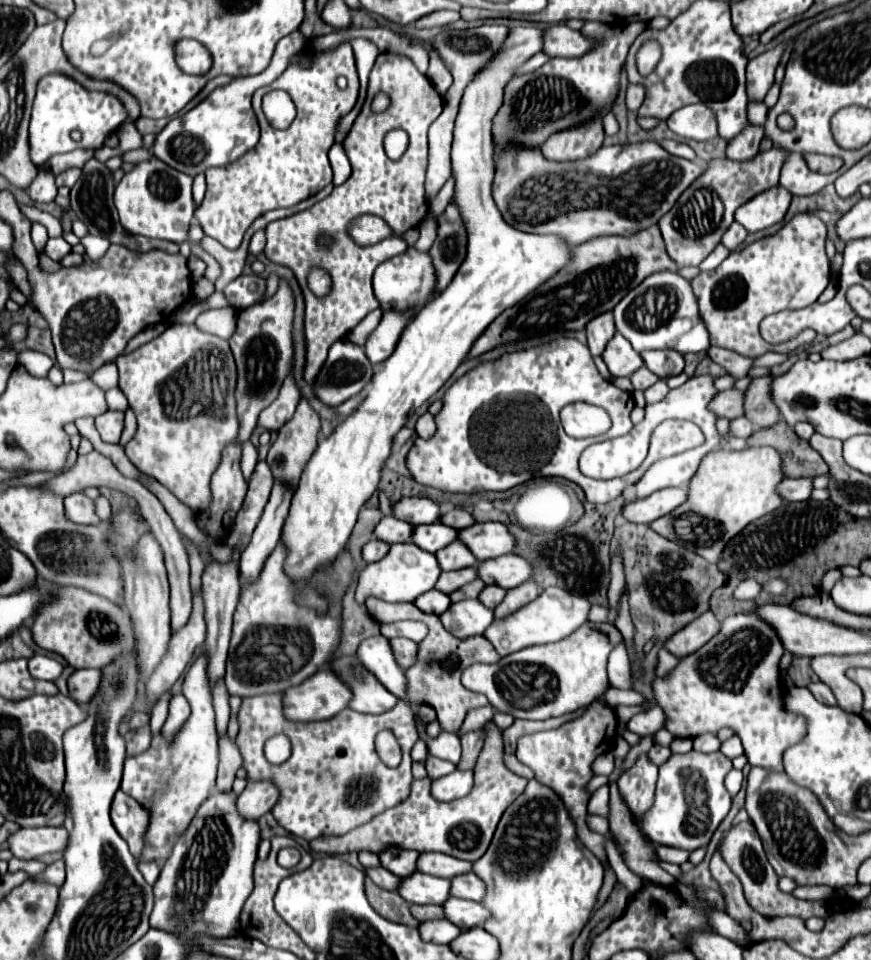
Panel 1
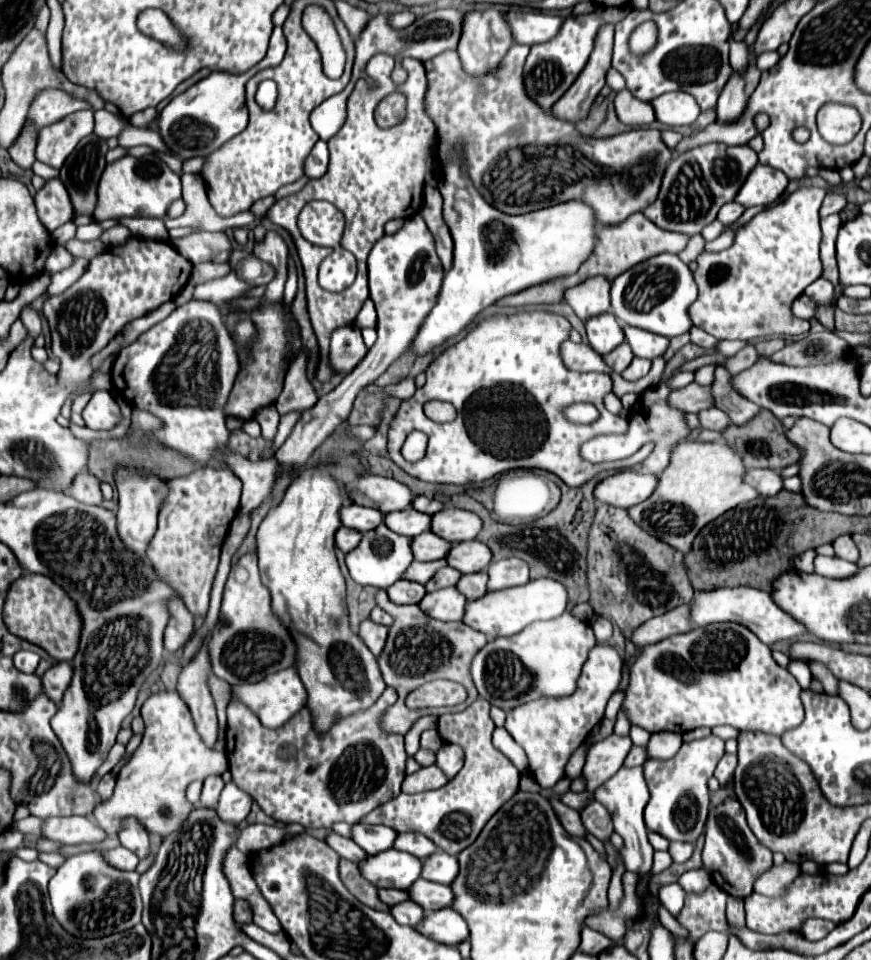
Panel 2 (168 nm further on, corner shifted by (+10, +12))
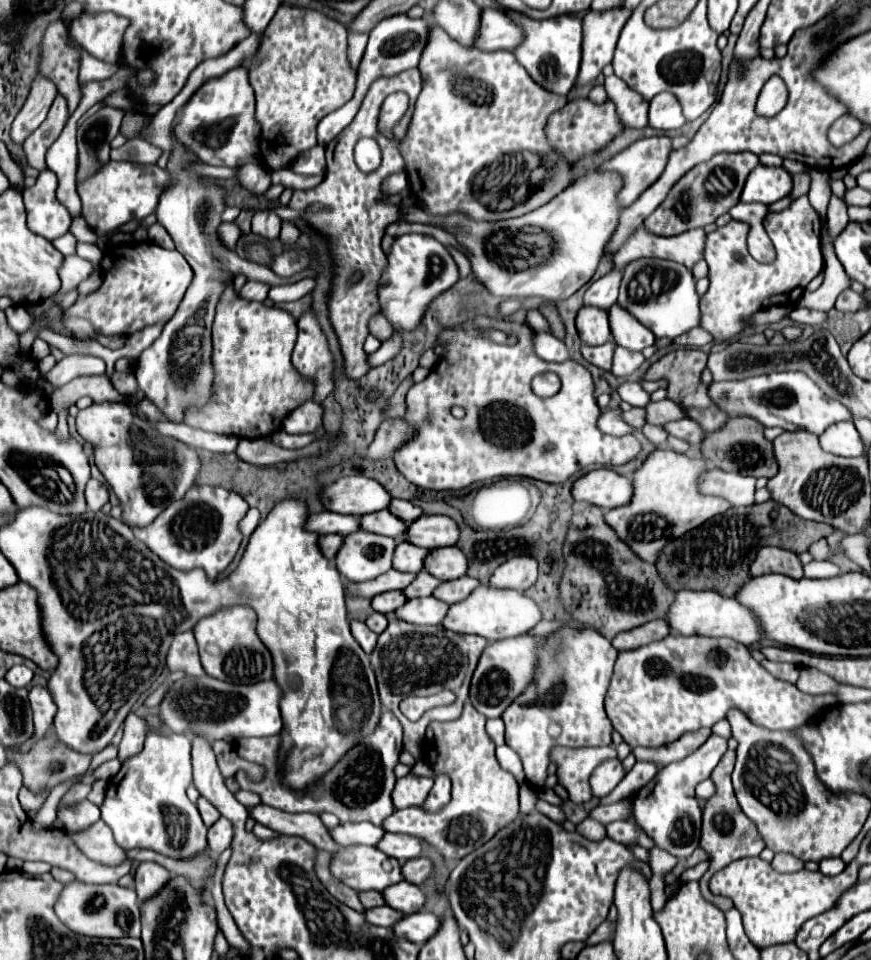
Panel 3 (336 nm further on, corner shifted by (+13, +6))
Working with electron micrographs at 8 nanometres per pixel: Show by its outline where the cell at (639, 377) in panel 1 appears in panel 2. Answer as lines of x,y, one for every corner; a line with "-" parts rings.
624,342
624,344
618,346
616,350
612,350
608,356
604,356
604,360
606,360
606,364
608,364
614,372
622,374
622,370
626,370
626,368
630,366
630,360
634,360
634,354
632,354
630,346

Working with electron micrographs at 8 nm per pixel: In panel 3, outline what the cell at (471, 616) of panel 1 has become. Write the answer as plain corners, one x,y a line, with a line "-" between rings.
429,596
429,598
407,600
407,604
403,604
403,608
395,610
395,616
399,616
399,620
407,620
411,624
425,626
425,624
441,624
447,610
449,610
449,604

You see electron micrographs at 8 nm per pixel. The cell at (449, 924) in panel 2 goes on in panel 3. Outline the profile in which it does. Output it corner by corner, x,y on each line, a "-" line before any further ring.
415,912
403,916
403,920
399,920
399,924
393,926
393,932
399,938
407,938
415,944
423,944
437,932
437,928
439,928
439,918
435,914

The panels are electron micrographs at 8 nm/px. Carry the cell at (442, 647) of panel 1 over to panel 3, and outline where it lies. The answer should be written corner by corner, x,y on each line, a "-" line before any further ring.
389,614
389,626
379,636
375,650
371,652
371,666
377,676
379,696
385,708
393,712
393,716
403,726
403,746
405,752
409,752
415,760
421,756
421,742
423,732
415,732
415,722
407,720
401,710
399,702
409,696
431,696
441,690
451,690
457,696
457,704
463,706
463,702
469,696
469,682
473,676
473,670
479,662
481,652
487,646
487,640
481,636
467,636
467,634
455,634
451,630
443,630
441,626
415,626
403,620
397,620
395,614

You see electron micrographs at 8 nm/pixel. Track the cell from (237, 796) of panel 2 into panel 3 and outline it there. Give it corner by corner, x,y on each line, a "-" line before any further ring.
219,818
207,834
209,840
209,848
213,852
213,856
219,856
223,850
227,850
231,846
231,838
233,838
233,828
231,822
227,818

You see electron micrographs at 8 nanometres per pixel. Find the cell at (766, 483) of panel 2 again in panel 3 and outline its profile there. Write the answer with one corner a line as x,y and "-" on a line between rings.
709,468
703,474
703,480
699,480
699,492
709,496
723,496
731,506
751,506
755,494
755,478

